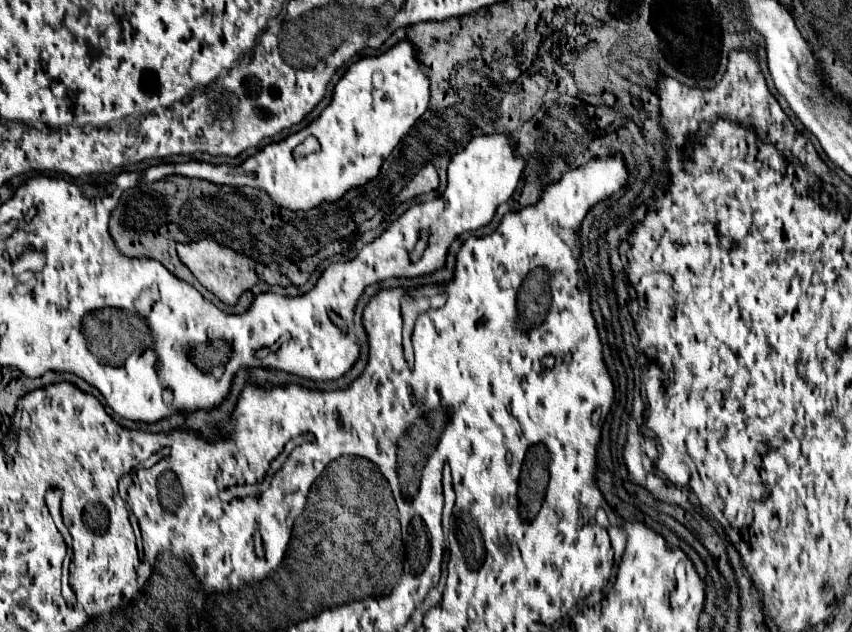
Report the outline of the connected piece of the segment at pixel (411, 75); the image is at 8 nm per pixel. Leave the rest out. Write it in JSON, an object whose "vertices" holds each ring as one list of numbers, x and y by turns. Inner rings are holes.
{"vertices":[[400,41,386,53,378,57,364,57,358,63,350,65,344,77,336,83,332,103,322,111,318,119,314,119,306,129,286,137,284,141,270,143,262,151,258,151,242,163,242,165,212,165,204,161,188,161,188,163,166,163,166,165,150,166,146,169,145,180,155,182,166,175,184,175,184,177,198,177,212,183,222,185,236,185,236,187,258,187,272,195,272,199,280,207,288,209,312,209,322,201,336,201,348,189,356,185,364,185,366,181,374,179,380,171,382,161,394,151,398,141,410,131,410,127,428,111,430,105,430,77,424,71,424,65,418,59,418,51,414,43],[308,135,318,137,322,149,302,159,292,159,292,149,300,145]]}

